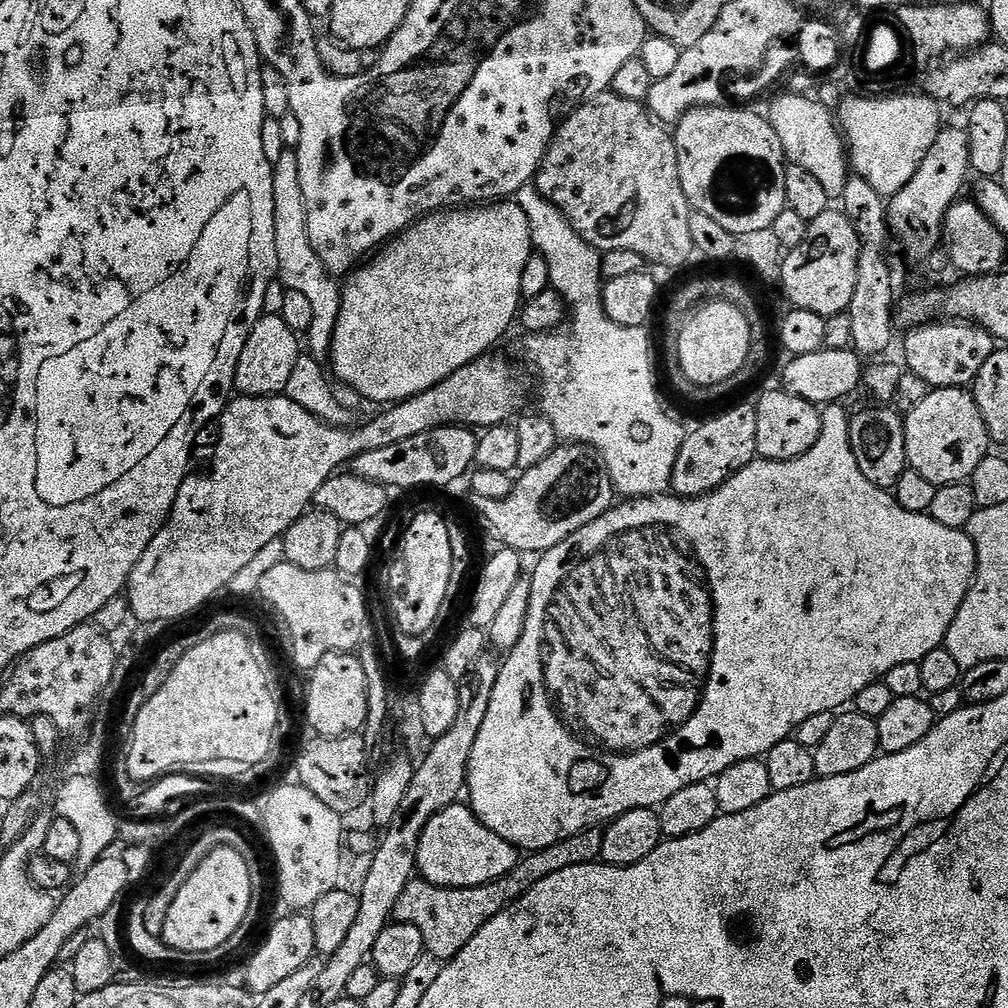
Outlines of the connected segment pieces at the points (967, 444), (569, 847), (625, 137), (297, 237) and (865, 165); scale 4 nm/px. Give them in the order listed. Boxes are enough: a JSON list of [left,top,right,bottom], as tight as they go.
[[904,388,990,486],[392,827,603,962],[534,90,694,268],[273,150,342,358],[839,94,942,198]]

